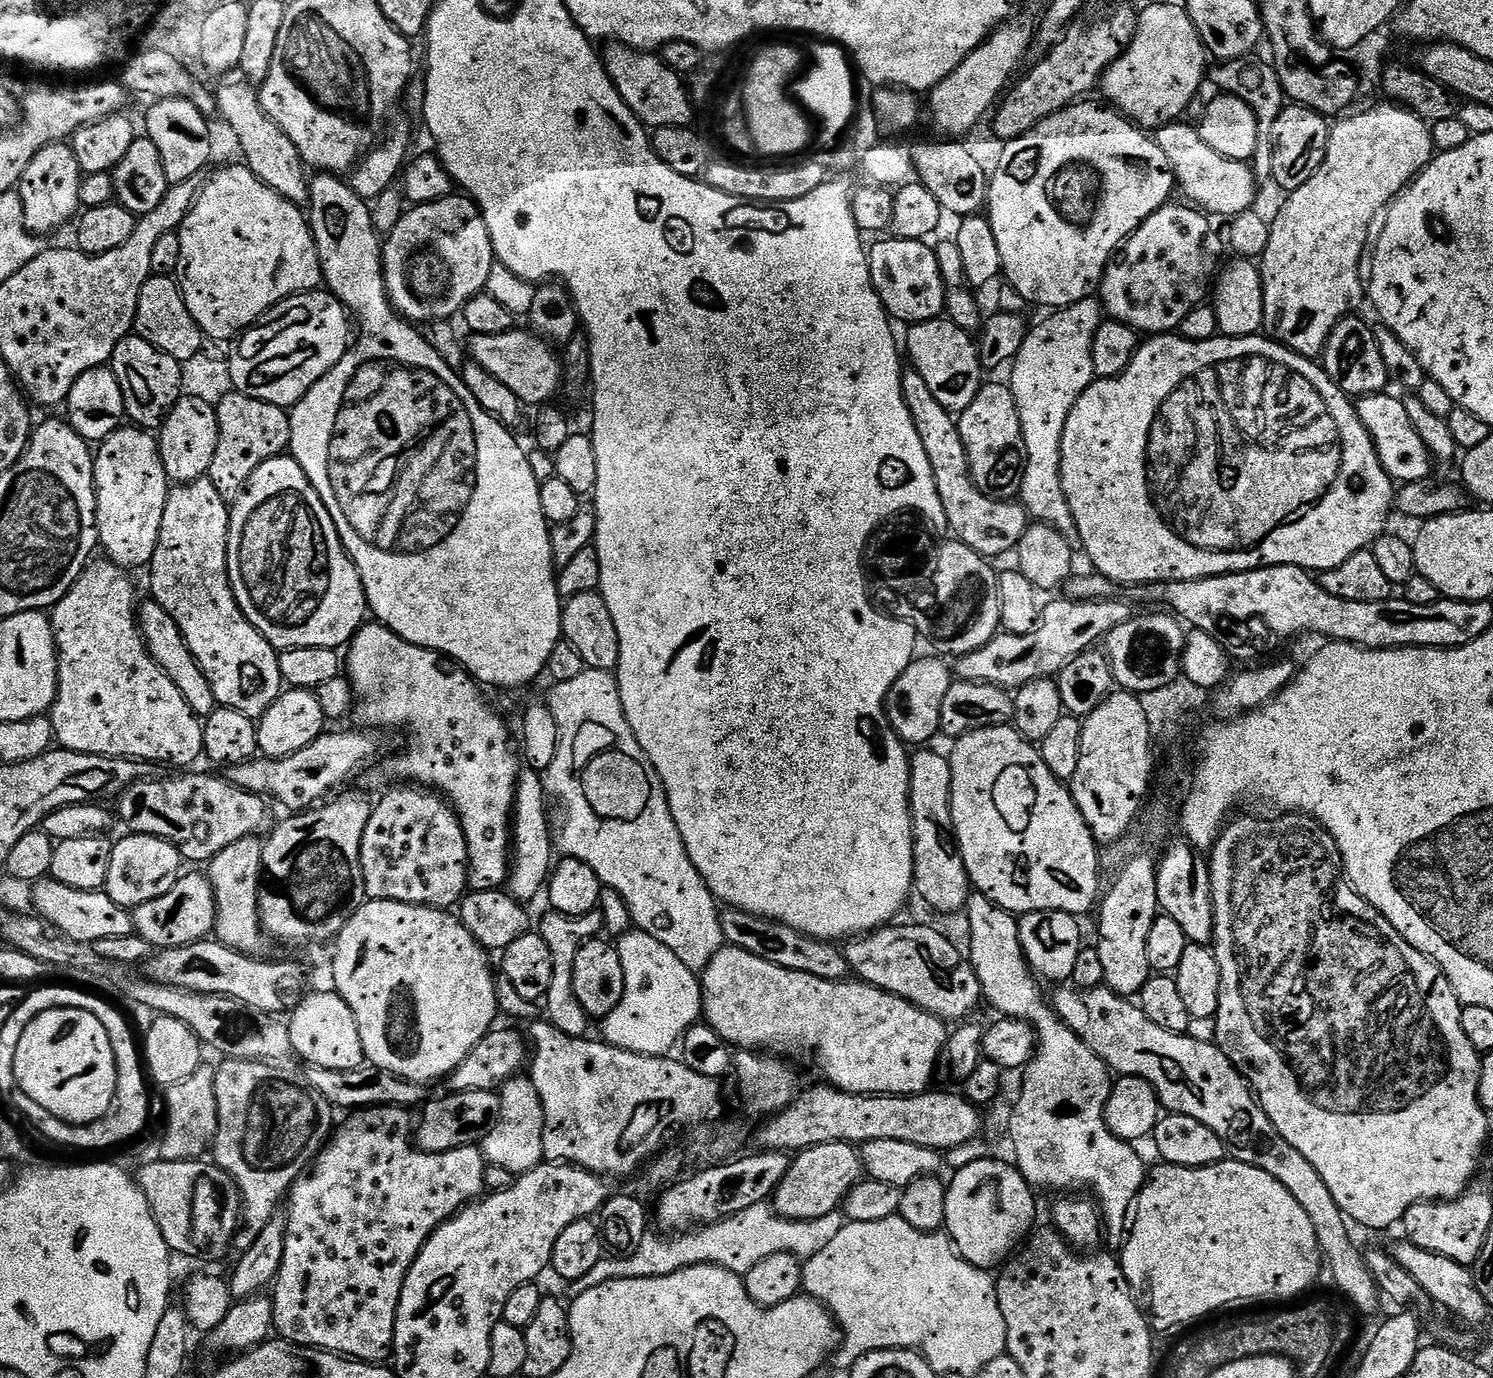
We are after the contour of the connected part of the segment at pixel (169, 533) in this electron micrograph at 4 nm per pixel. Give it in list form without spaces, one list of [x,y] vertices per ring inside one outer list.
[[[205,478],[192,480],[188,484],[176,484],[168,493],[166,514],[162,514],[162,530],[150,565],[150,596],[162,606],[162,610],[166,610],[166,614],[170,614],[170,618],[174,618],[174,622],[178,622],[178,630],[182,630],[186,646],[190,646],[206,678],[210,678],[217,705],[233,708],[250,719],[259,721],[264,711],[280,697],[280,658],[272,643],[245,618],[232,593],[228,581],[229,526],[230,506],[222,502],[222,494],[214,490],[214,482]]]

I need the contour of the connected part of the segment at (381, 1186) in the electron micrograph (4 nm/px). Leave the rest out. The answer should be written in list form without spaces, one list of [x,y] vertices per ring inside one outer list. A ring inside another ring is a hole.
[[[381,1106],[365,1108],[357,1111],[344,1125],[335,1129],[334,1135],[320,1149],[310,1171],[301,1176],[292,1186],[286,1197],[286,1254],[282,1254],[280,1273],[276,1275],[274,1287],[270,1292],[272,1301],[272,1327],[275,1335],[292,1344],[300,1344],[303,1348],[321,1348],[324,1352],[335,1352],[338,1356],[346,1356],[365,1362],[383,1361],[384,1355],[389,1355],[394,1330],[398,1302],[402,1294],[402,1286],[408,1277],[410,1266],[418,1258],[422,1246],[442,1225],[451,1220],[461,1208],[481,1199],[485,1195],[484,1168],[486,1161],[483,1151],[476,1146],[462,1146],[449,1152],[422,1152],[410,1139],[414,1132],[414,1120],[410,1117],[409,1109]]]

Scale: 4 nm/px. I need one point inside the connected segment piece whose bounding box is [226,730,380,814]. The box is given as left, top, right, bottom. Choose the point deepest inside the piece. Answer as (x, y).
(299, 781)

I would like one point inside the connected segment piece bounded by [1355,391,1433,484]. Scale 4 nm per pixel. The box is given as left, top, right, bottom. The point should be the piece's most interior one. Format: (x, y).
(1404, 455)

